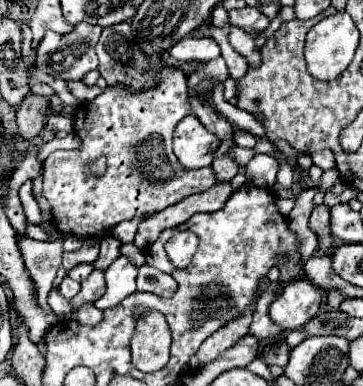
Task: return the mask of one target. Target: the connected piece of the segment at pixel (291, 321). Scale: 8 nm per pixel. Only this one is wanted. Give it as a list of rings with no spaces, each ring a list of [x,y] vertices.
[[[296,278],[282,288],[268,312],[272,322],[290,332],[302,328],[310,318],[314,318],[314,314],[320,310],[320,304],[322,292],[316,286],[310,286],[308,280]]]

